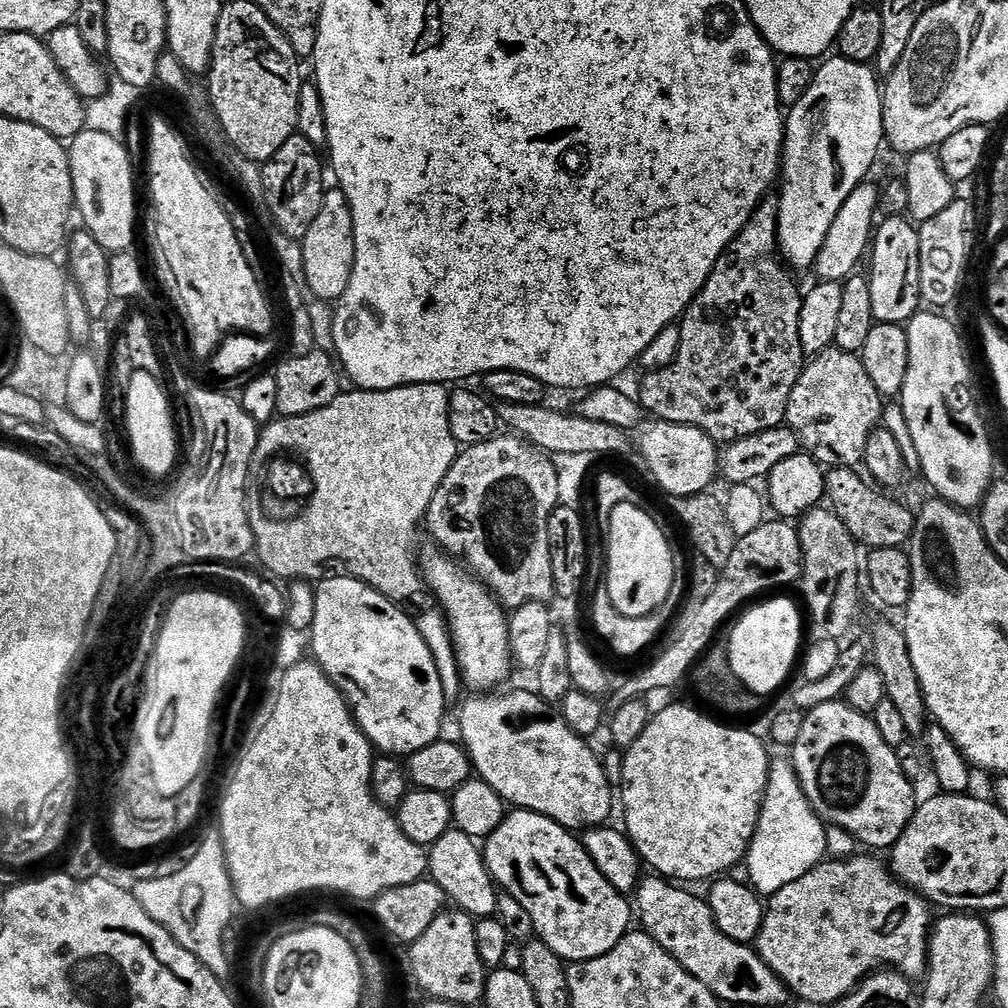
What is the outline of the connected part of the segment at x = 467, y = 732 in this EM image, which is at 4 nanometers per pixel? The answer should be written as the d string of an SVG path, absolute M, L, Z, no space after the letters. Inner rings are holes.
M503 692L472 694L468 701L465 699L459 705L459 739L472 760L475 775L485 780L503 798L505 805L516 810L542 814L568 831L580 832L605 825L612 812L612 790L601 762L587 745L589 743L570 730L559 711L547 704L539 692Z

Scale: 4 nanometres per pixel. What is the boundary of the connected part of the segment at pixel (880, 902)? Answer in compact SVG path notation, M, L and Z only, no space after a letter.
M855 854L847 859L828 858L817 864L815 868L811 868L806 874L802 874L802 878L798 878L798 882L790 882L790 886L782 886L782 890L767 897L764 921L759 934L756 935L754 947L756 953L762 958L762 962L766 962L766 966L770 966L770 970L774 970L774 974L778 974L778 978L786 985L789 993L795 999L797 996L798 999L805 1000L808 1004L831 1006L842 997L850 995L867 976L871 976L873 972L883 969L885 966L891 966L895 971L909 978L923 977L928 970L928 941L934 927L934 915L932 916L931 911L933 912L933 909L928 901L901 880L897 880L892 874L891 867L885 861L883 864L882 861L875 860L872 856L862 856L862 854Z

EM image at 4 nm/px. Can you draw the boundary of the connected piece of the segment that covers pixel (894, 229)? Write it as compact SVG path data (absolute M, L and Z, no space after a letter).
M904 216L885 217L873 233L870 245L872 272L870 271L869 284L877 323L906 324L921 307L921 284L918 282L918 269L921 265L919 237L919 229Z

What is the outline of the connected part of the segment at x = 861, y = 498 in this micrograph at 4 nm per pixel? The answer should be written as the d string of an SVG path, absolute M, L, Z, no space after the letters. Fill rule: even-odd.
M828 468L825 471L824 491L830 509L842 520L857 543L865 549L904 548L911 541L912 528L916 524L913 509L910 510L906 505L891 500L888 497L891 495L873 486L858 473L859 471L850 468Z

